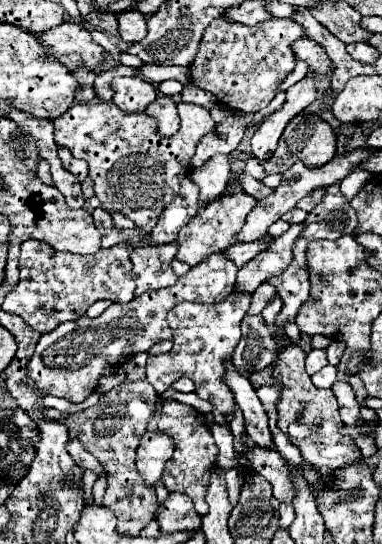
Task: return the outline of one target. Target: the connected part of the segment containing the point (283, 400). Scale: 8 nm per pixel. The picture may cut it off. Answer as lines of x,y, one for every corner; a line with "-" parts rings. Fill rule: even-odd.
290,344
282,348
274,366
268,366
260,372
252,372
250,384
254,388
260,388
264,384
270,384
272,380
280,382
282,392
276,404
276,412
278,412
276,426
288,434
290,442
300,450
306,464
312,464
318,470
318,474
330,474
338,466
346,466
362,456
358,456
358,450
354,450
354,442
350,442
346,436
340,434
340,428
344,424
340,420
338,402
332,390
320,390
312,384
310,376
304,370
304,358
306,352
298,344

